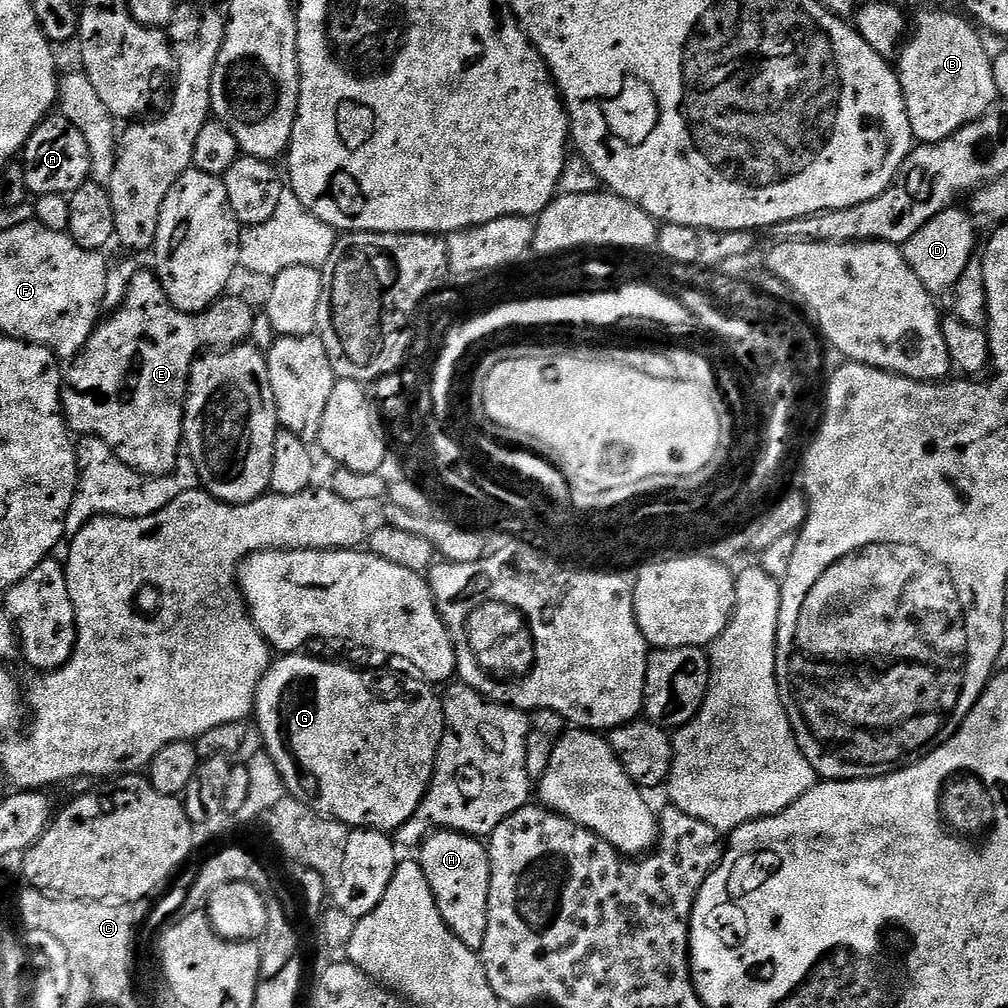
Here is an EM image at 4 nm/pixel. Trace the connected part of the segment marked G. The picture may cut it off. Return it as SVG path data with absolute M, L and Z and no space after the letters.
M284 654L273 659L266 674L256 690L256 707L254 721L260 727L260 736L264 739L263 751L274 758L274 766L278 766L278 774L282 774L287 795L301 800L315 812L347 824L349 829L374 828L377 832L395 833L397 828L407 822L420 808L424 796L428 793L428 785L432 782L432 771L436 765L436 755L444 737L444 706L437 689L427 680L412 684L412 680L392 680L392 676L356 676L356 672L348 672L348 668L328 668L328 664L312 664L312 660L303 660L299 654Z

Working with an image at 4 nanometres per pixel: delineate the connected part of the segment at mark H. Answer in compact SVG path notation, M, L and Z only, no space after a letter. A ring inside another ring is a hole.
M437 830L418 849L418 863L436 899L446 926L467 948L478 950L486 942L488 899L490 898L490 862L487 847L477 837L461 832Z

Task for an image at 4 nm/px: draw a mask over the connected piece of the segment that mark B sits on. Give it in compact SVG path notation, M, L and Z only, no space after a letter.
M952 12L922 13L916 20L916 29L911 29L898 52L902 94L913 137L920 144L949 140L962 126L986 114L998 100L992 56L985 41L980 41L981 33L960 16Z

